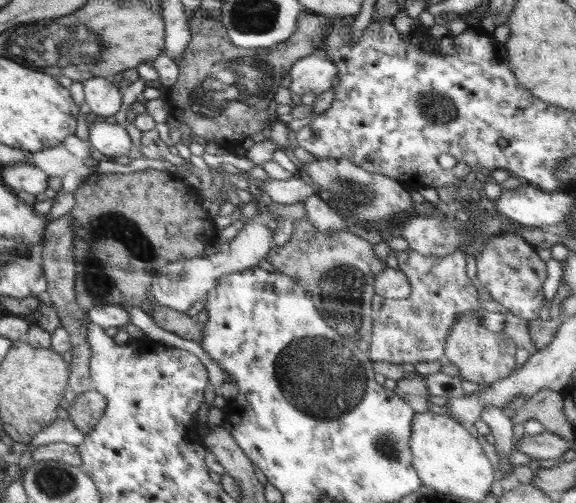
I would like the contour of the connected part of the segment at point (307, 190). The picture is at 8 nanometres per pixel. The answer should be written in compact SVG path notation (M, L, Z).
M298 174L284 180L268 178L261 182L261 190L274 202L285 205L304 202L308 196L319 194L314 184Z

